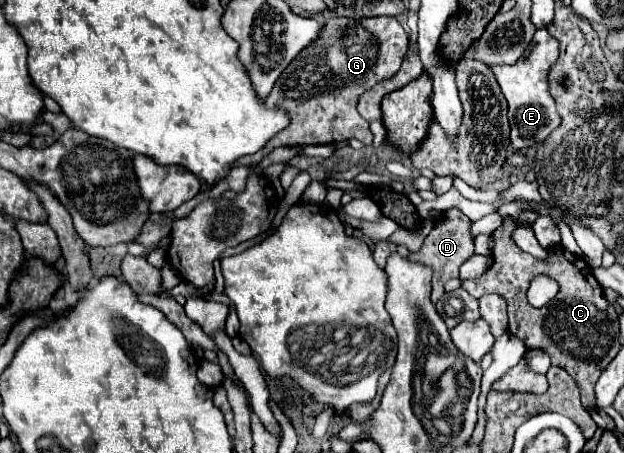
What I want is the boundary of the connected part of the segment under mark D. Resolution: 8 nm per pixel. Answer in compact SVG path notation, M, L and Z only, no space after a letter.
M456 207L448 209L442 213L440 219L434 221L434 229L430 231L430 235L426 237L424 245L420 247L420 251L410 253L408 259L426 263L434 269L434 279L432 279L432 299L440 299L444 293L444 283L448 279L458 277L458 269L460 265L470 259L474 255L474 239L470 235L470 219Z

